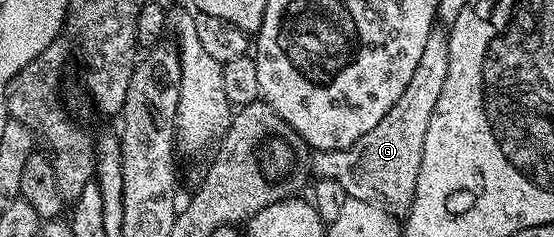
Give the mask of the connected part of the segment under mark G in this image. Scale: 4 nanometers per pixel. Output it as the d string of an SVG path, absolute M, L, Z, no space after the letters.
M436 26L426 38L426 50L422 50L422 58L406 90L402 90L402 98L398 98L398 102L386 110L386 118L382 118L374 130L362 134L358 142L342 150L313 151L310 156L311 171L315 175L317 172L324 180L333 180L345 192L345 197L400 204L394 208L395 215L407 217L414 202L414 190L418 186L418 170L422 166L422 150L426 146L430 114L434 114L434 106L438 106L438 98L442 98L447 73L448 32Z

